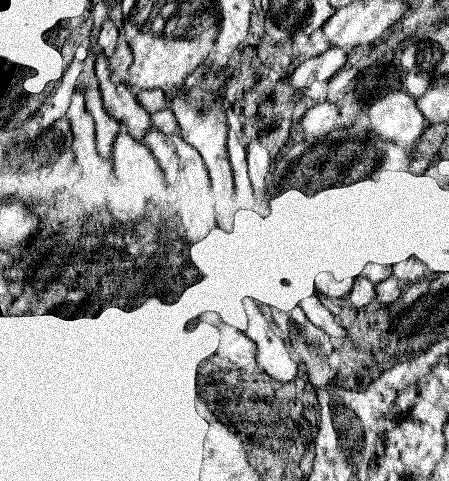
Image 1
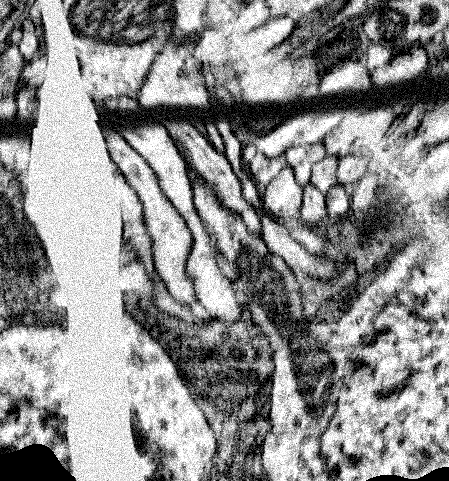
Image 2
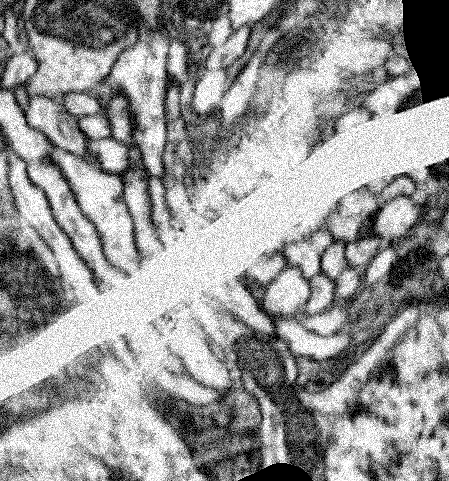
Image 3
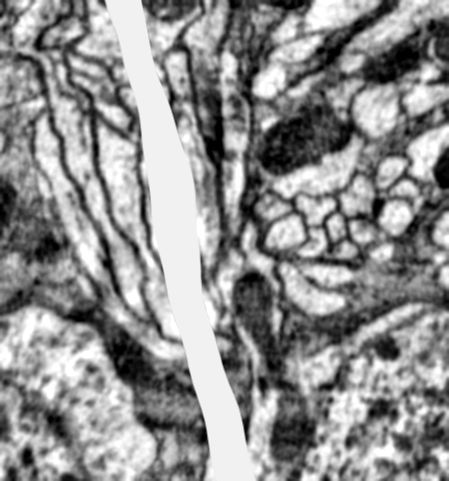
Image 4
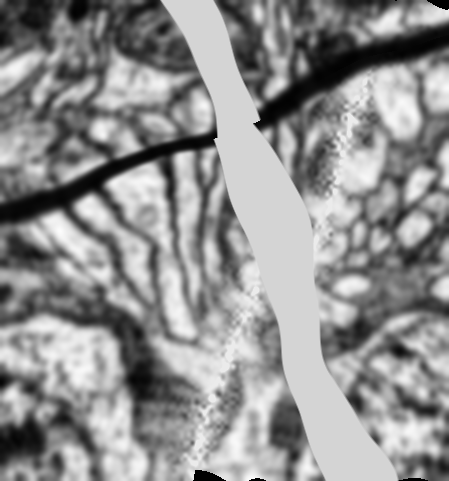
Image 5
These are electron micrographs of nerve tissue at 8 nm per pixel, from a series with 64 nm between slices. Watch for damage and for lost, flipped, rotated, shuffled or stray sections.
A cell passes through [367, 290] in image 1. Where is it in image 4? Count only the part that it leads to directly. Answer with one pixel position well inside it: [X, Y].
[317, 244]

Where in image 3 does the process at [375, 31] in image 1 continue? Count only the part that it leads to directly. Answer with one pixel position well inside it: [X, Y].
[252, 2]

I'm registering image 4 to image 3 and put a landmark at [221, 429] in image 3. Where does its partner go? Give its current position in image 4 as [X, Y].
[178, 386]

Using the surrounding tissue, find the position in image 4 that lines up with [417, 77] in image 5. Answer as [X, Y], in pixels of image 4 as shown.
[394, 96]

